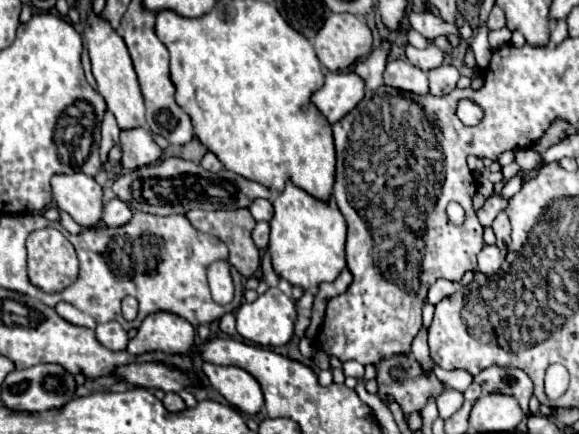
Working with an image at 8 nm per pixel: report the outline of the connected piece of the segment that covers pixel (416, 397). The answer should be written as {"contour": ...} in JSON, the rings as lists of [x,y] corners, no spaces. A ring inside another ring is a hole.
{"contour":[[[410,356],[384,358],[376,366],[380,398],[386,394],[394,396],[394,400],[402,406],[404,416],[410,412],[420,412],[430,394],[438,396],[444,390],[444,384],[436,380],[434,372],[426,376],[420,370],[420,364]]]}

